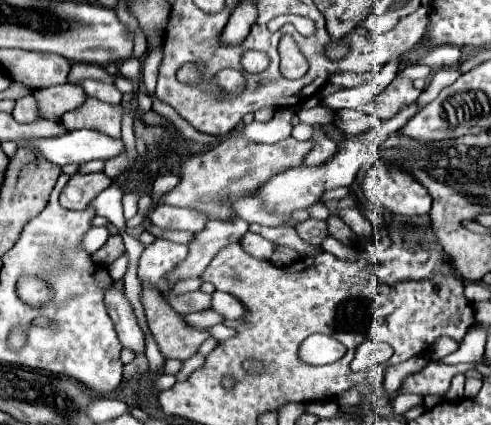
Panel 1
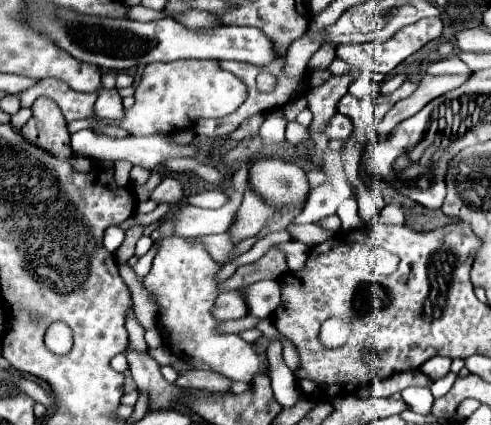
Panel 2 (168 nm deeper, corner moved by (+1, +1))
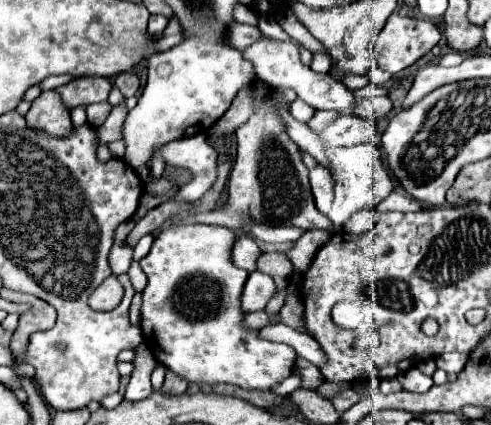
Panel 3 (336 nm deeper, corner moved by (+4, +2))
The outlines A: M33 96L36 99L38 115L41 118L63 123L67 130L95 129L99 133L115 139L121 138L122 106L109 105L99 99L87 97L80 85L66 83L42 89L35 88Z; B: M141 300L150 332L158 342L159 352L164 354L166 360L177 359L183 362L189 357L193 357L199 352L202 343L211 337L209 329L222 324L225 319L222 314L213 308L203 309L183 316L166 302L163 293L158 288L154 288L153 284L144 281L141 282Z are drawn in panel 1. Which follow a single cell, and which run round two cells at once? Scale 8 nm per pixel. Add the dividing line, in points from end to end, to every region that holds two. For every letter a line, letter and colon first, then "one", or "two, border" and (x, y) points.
A: two, border (87, 98), (72, 110), (67, 111), (60, 118), (61, 121)
B: two, border (184, 316), (183, 319), (187, 324), (208, 330)

